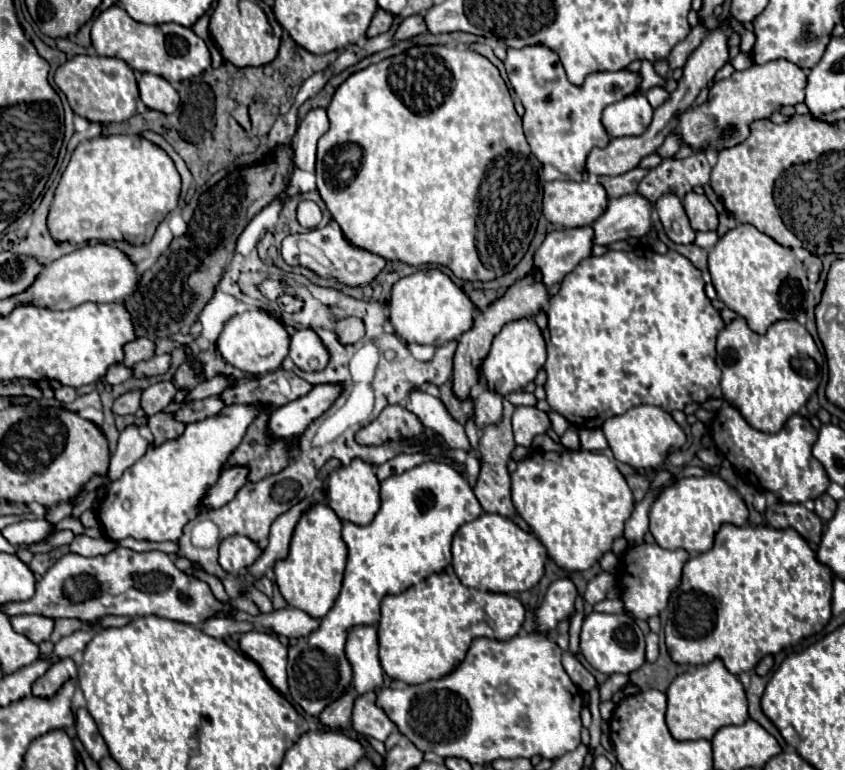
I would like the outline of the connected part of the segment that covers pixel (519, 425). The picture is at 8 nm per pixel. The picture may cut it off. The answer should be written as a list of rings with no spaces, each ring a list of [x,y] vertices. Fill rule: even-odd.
[[[516,407],[512,415],[512,427],[516,443],[528,449],[538,433],[546,433],[546,429],[550,429],[550,421],[548,415],[536,407]]]

